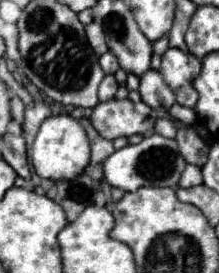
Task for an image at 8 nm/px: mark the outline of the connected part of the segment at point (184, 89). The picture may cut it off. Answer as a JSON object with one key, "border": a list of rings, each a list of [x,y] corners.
{"border":[[[168,49],[162,55],[162,77],[172,87],[176,101],[184,107],[194,107],[198,101],[198,93],[194,89],[194,79],[198,77],[202,69],[202,61],[194,55],[180,51],[180,49]]]}

